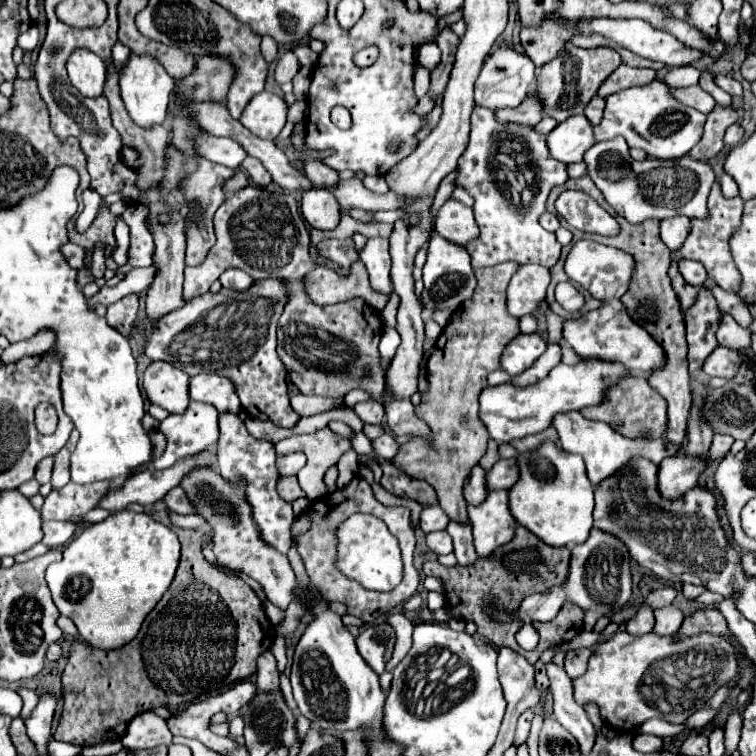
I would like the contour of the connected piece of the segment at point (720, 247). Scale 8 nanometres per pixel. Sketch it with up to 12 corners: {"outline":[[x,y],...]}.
{"outline":[[715,182],[707,218],[691,218],[679,252],[699,260],[715,284],[737,292],[741,276],[729,236],[741,222],[741,196]]}

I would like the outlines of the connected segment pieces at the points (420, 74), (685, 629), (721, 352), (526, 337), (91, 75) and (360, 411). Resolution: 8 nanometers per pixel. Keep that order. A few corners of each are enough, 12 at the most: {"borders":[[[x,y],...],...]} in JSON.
{"borders":[[[417,66],[415,96],[423,98],[429,90],[429,70]],[[717,608],[685,616],[675,640],[697,634],[733,638]],[[719,346],[703,364],[707,376],[733,378],[739,352]],[[519,334],[501,356],[515,378],[533,366],[547,344],[539,334]],[[89,50],[73,52],[67,64],[71,84],[97,98],[107,66]],[[379,400],[355,404],[355,414],[369,424],[385,418]]]}

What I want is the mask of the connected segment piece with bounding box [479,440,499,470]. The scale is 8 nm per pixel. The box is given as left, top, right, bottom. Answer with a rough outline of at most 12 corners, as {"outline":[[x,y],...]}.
{"outline":[[489,440],[487,452],[479,462],[481,468],[491,470],[499,460],[499,452],[493,440]]}

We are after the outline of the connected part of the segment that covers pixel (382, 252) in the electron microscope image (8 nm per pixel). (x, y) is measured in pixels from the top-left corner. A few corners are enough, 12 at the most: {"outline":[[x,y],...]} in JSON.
{"outline":[[369,238],[359,258],[371,288],[391,296],[391,256],[385,238]]}

